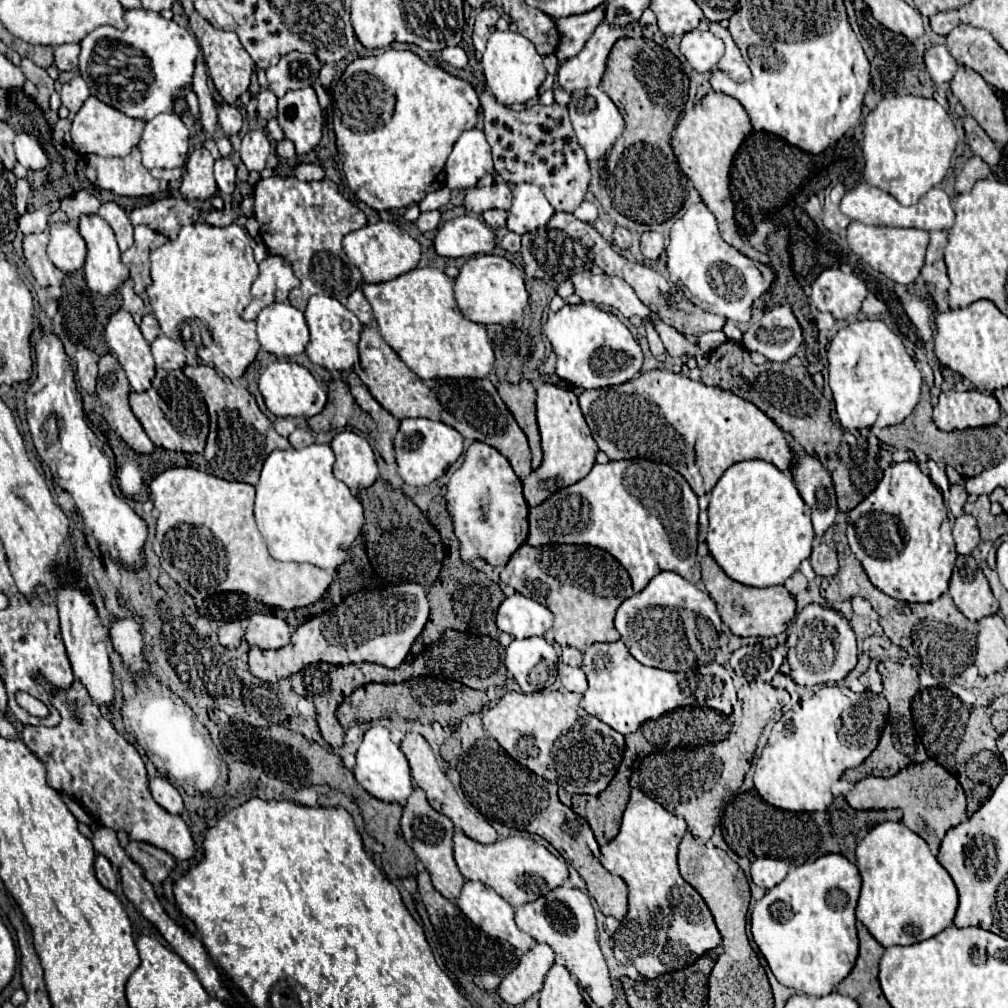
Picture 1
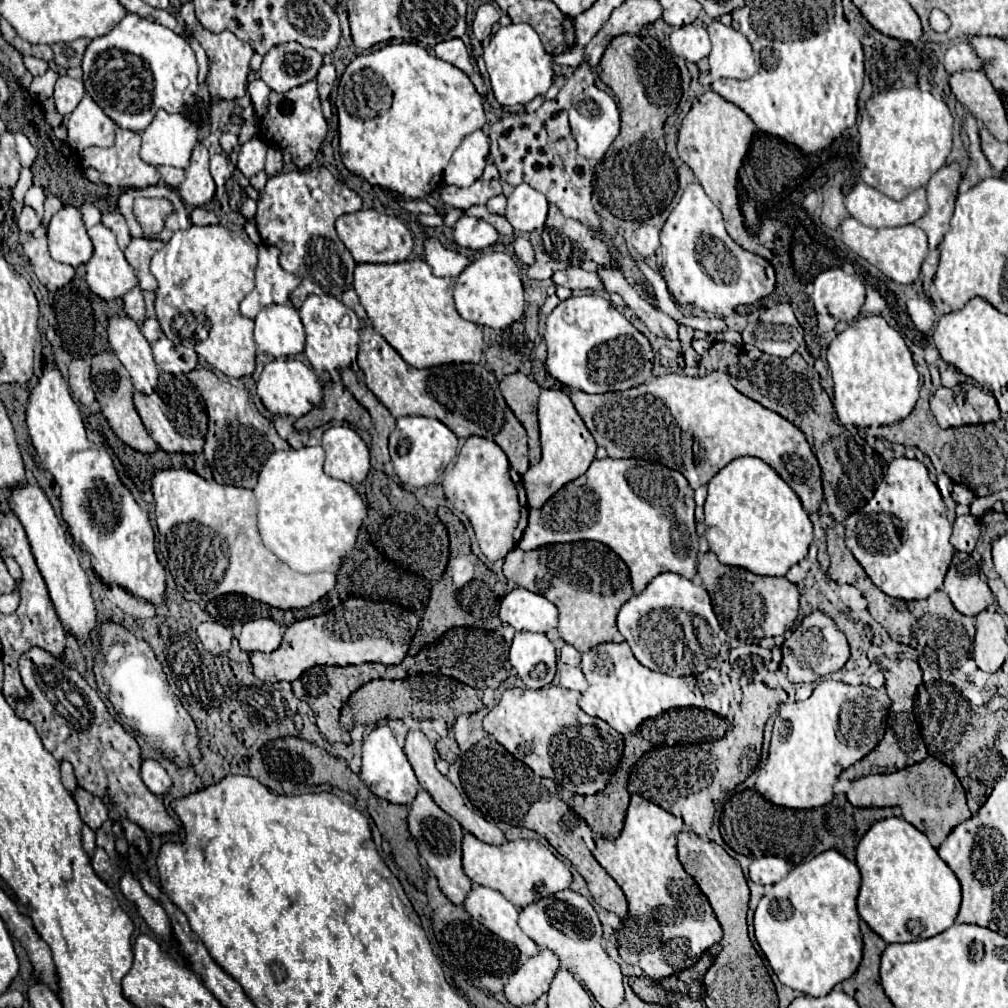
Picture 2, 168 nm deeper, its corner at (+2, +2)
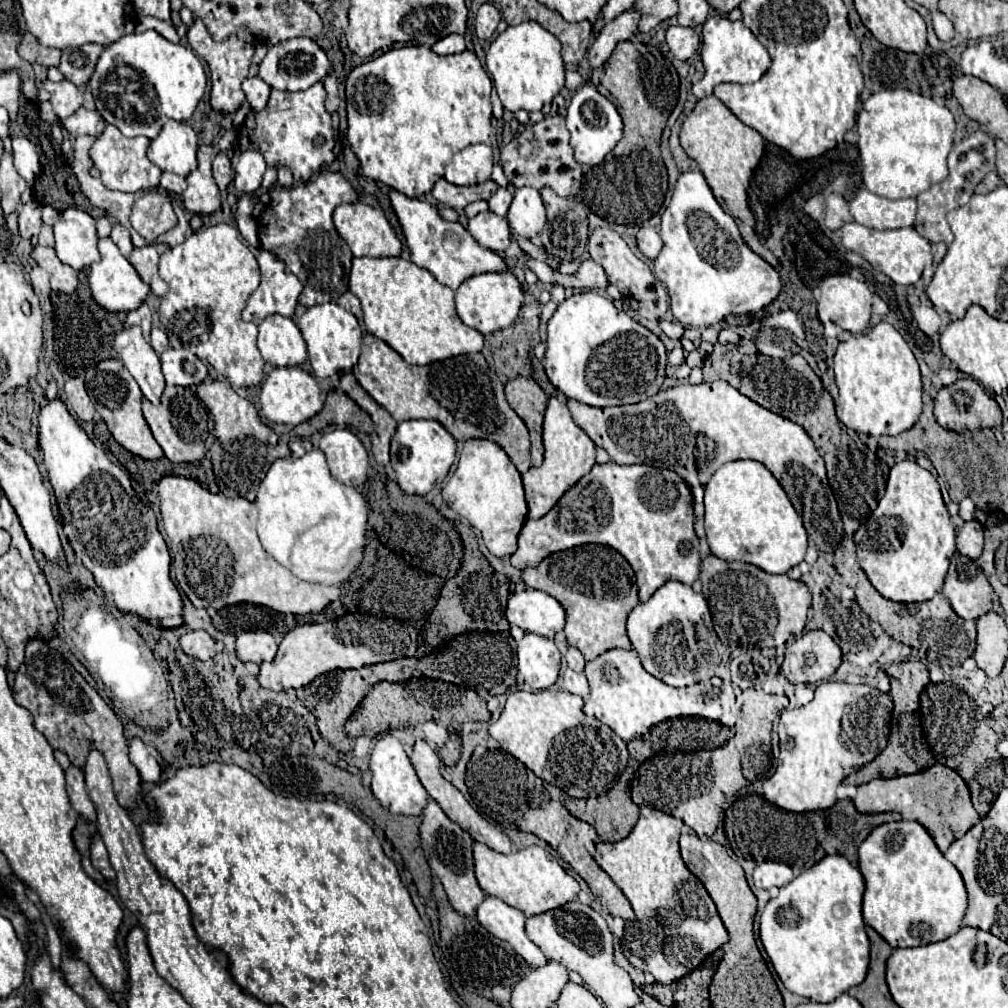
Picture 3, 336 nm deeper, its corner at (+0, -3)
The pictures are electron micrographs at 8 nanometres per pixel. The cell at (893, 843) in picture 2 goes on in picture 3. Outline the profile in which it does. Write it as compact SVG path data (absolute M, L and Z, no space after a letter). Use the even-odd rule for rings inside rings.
M917 821L885 823L859 845L859 871L865 879L863 919L891 947L919 947L943 941L961 929L967 893L961 873L937 849Z

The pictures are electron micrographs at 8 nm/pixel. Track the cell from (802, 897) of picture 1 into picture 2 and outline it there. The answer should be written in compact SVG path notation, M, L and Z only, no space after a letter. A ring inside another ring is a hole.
M827 850L813 860L795 866L787 878L773 886L773 892L759 900L755 910L755 938L781 984L793 990L801 990L809 996L827 996L835 984L851 978L857 972L863 956L863 936L859 930L859 914L855 906L859 886L859 868L837 850Z

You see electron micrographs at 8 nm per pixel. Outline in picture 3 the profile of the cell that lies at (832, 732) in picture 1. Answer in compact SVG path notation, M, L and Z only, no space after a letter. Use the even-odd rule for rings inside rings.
M823 681L815 689L815 699L799 709L785 709L781 713L781 721L777 727L779 733L779 765L777 771L763 783L763 795L769 803L793 811L819 811L829 809L835 805L835 789L837 785L851 773L851 770L859 769L865 763L873 761L887 745L889 739L889 721L891 721L893 703L889 695L871 689L867 685L849 685L849 683L835 683L835 681Z

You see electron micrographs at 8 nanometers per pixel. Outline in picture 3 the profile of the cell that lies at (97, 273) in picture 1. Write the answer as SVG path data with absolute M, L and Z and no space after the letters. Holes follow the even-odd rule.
M103 237L99 239L99 253L101 253L101 261L91 265L89 271L89 287L93 293L93 299L107 311L131 311L137 309L145 297L149 295L149 285L145 285L141 281L141 277L137 275L137 271L133 269L133 265L121 255L121 251L117 249L117 245L109 239Z

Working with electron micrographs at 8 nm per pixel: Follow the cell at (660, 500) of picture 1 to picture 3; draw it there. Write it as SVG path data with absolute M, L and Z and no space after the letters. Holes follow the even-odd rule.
M595 465L585 477L581 477L541 519L527 519L519 535L519 549L511 555L511 565L517 569L533 567L549 553L565 551L577 545L599 543L617 549L633 567L639 599L647 601L665 581L681 581L691 585L699 577L699 539L693 529L693 495L689 485L677 477L675 471L649 467L649 465Z

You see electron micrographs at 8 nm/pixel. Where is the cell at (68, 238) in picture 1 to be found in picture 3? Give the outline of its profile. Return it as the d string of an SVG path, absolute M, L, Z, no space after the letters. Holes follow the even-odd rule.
M69 207L59 213L55 229L55 251L57 257L71 265L73 269L85 269L91 263L99 261L97 251L97 231L95 219L81 209Z

